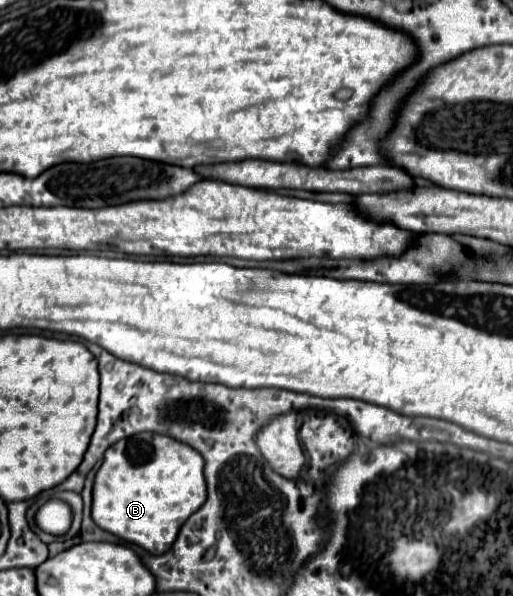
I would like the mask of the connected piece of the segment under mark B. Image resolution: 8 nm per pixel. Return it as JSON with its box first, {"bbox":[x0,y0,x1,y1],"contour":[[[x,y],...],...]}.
{"bbox":[93,433,207,553],"contour":[[[137,433],[111,445],[105,453],[103,465],[95,475],[93,487],[93,521],[131,543],[141,545],[151,553],[165,553],[177,539],[181,525],[205,503],[207,483],[203,475],[203,457],[191,447],[169,435],[161,433]]]}

